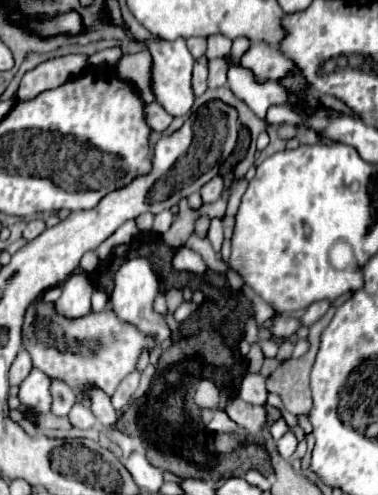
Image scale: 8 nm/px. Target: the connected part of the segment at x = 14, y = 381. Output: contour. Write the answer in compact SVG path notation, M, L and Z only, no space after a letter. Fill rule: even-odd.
M22 349L10 367L10 385L20 385L30 371L32 371L32 359L28 351Z

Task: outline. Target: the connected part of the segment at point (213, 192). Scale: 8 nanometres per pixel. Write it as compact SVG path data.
M216 175L200 189L200 197L204 203L214 203L216 199L220 199L222 191L224 191L224 177Z

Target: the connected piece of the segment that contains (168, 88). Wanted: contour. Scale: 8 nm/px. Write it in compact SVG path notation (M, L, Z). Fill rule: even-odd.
M184 39L176 41L148 41L148 51L152 53L154 65L152 65L152 89L162 103L162 107L172 115L180 117L186 115L192 105L194 105L194 91L192 91L192 67L194 67L194 57L186 47Z

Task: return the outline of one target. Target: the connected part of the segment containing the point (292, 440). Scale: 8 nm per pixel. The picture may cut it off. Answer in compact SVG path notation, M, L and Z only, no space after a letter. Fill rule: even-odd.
M288 431L288 433L278 441L278 453L280 453L284 459L290 459L292 453L296 451L296 447L298 447L298 439L296 439L296 435L294 435L292 431Z

